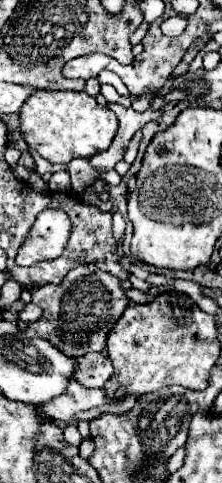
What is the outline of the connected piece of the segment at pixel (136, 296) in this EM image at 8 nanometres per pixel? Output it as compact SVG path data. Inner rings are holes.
M130 288L130 290L126 290L126 298L134 304L148 304L148 302L152 302L154 300L154 296L150 296L150 294L144 294L144 292L140 292L140 290L134 290L134 288Z

